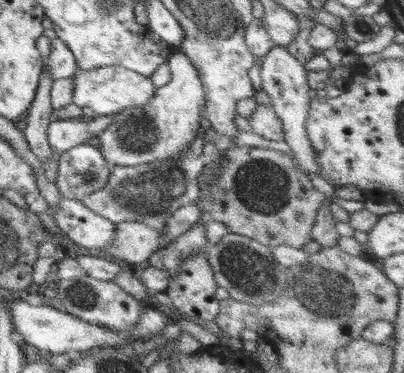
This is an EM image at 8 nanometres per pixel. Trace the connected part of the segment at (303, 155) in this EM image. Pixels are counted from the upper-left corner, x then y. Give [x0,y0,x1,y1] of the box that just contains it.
[259,45,322,175]

